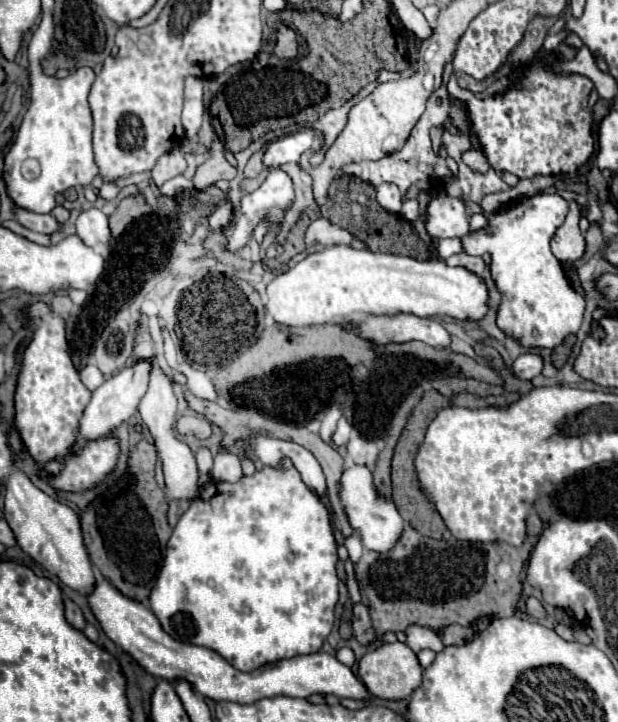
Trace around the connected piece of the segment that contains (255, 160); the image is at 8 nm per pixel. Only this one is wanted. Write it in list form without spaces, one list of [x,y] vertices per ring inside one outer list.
[[[262,150],[251,156],[246,164],[246,168],[244,168],[244,176],[246,176],[246,178],[254,178],[254,176],[258,176],[258,172],[263,169],[262,157]]]

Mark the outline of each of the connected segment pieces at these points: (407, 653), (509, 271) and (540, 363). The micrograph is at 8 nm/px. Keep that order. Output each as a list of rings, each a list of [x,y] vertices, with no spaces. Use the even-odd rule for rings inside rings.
[[[384,642],[376,650],[366,652],[358,662],[360,680],[376,698],[382,698],[382,700],[406,700],[422,682],[422,672],[424,670],[416,654],[404,642],[394,642],[394,644]]]
[[[540,192],[494,212],[484,228],[462,236],[466,254],[471,254],[471,250],[490,252],[490,270],[502,292],[498,326],[530,348],[560,346],[566,336],[578,332],[584,318],[586,300],[572,288],[562,262],[550,250],[550,238],[562,226],[566,214],[568,202],[560,194]]]
[[[526,352],[522,354],[520,358],[514,360],[512,364],[512,372],[522,378],[522,380],[532,380],[536,378],[544,368],[544,360],[540,354],[534,354],[534,352]]]

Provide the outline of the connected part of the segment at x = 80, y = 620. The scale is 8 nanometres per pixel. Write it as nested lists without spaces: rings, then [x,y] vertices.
[[[64,598],[64,614],[66,614],[66,620],[68,620],[68,624],[72,624],[74,628],[78,628],[78,630],[82,630],[84,628],[84,616],[82,616],[82,610],[70,600],[70,598]]]

